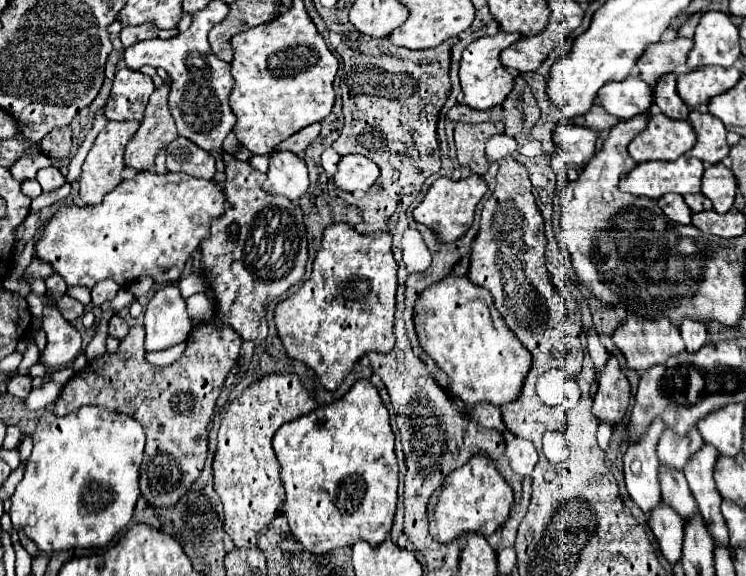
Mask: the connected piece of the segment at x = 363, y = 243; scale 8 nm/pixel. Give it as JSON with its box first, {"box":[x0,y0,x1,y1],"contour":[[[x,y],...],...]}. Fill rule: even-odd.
{"box":[273,223,397,391],"contour":[[[333,223],[325,229],[321,247],[313,261],[311,277],[303,287],[281,301],[275,307],[273,321],[277,333],[289,357],[303,361],[307,367],[315,369],[321,385],[335,391],[343,379],[351,373],[353,365],[361,355],[377,351],[389,353],[395,345],[393,321],[395,321],[395,291],[397,291],[397,265],[391,253],[391,235],[381,231],[379,235],[359,235],[347,223]]]}

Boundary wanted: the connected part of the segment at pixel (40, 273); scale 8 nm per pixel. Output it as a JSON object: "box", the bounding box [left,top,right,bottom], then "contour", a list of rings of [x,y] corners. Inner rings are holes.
{"box":[25,257,53,281],"contour":[[[33,257],[31,265],[27,267],[27,273],[25,273],[25,277],[27,277],[27,281],[31,281],[31,279],[37,279],[37,277],[41,277],[41,279],[47,279],[51,273],[53,273],[53,267],[51,267],[47,261],[41,261],[39,257]]]}

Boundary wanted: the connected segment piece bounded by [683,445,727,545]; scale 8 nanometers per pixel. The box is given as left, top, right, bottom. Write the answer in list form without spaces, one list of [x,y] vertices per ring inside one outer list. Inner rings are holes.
[[[703,445],[699,449],[699,453],[691,455],[691,459],[685,463],[683,473],[691,487],[693,497],[697,499],[699,513],[703,515],[713,539],[717,543],[727,545],[727,525],[725,525],[725,519],[719,509],[723,499],[713,481],[713,467],[715,467],[717,457],[719,457],[719,453],[715,451],[715,447]]]

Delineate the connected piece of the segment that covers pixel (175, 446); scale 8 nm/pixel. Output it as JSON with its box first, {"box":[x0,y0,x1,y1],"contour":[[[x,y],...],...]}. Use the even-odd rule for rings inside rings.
{"box":[53,321,241,507],"contour":[[[207,321],[205,325],[193,327],[187,337],[185,353],[169,367],[155,367],[145,359],[143,337],[145,337],[143,325],[133,325],[129,329],[129,335],[121,341],[121,345],[115,353],[103,353],[101,357],[93,359],[83,371],[73,375],[65,383],[61,395],[57,397],[53,413],[57,417],[63,417],[69,411],[75,411],[83,405],[99,405],[99,407],[107,407],[107,409],[125,413],[125,415],[133,417],[137,423],[141,423],[141,427],[145,429],[145,435],[147,435],[145,455],[143,455],[143,463],[139,469],[141,495],[153,507],[173,507],[179,501],[179,497],[195,483],[195,479],[199,477],[203,463],[207,459],[207,425],[213,417],[215,401],[221,393],[225,377],[231,371],[231,367],[235,365],[235,361],[239,359],[241,335],[227,325],[215,327],[211,321]]]}

